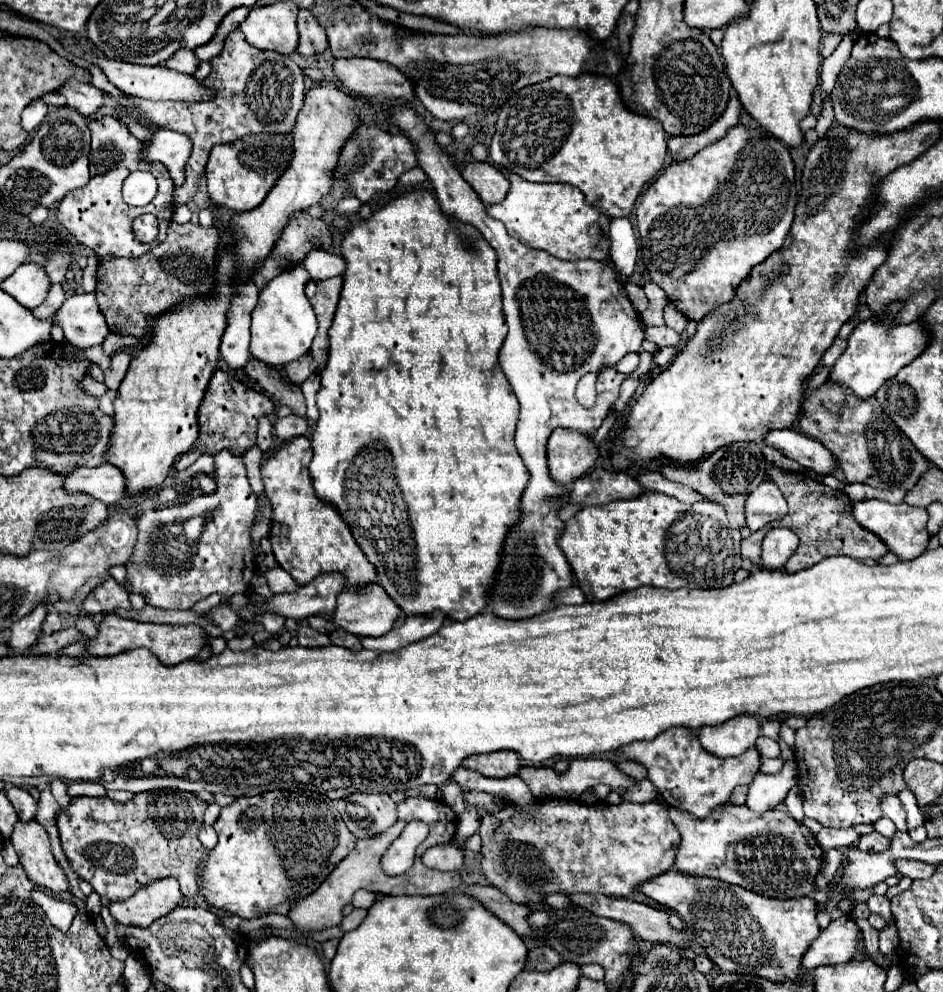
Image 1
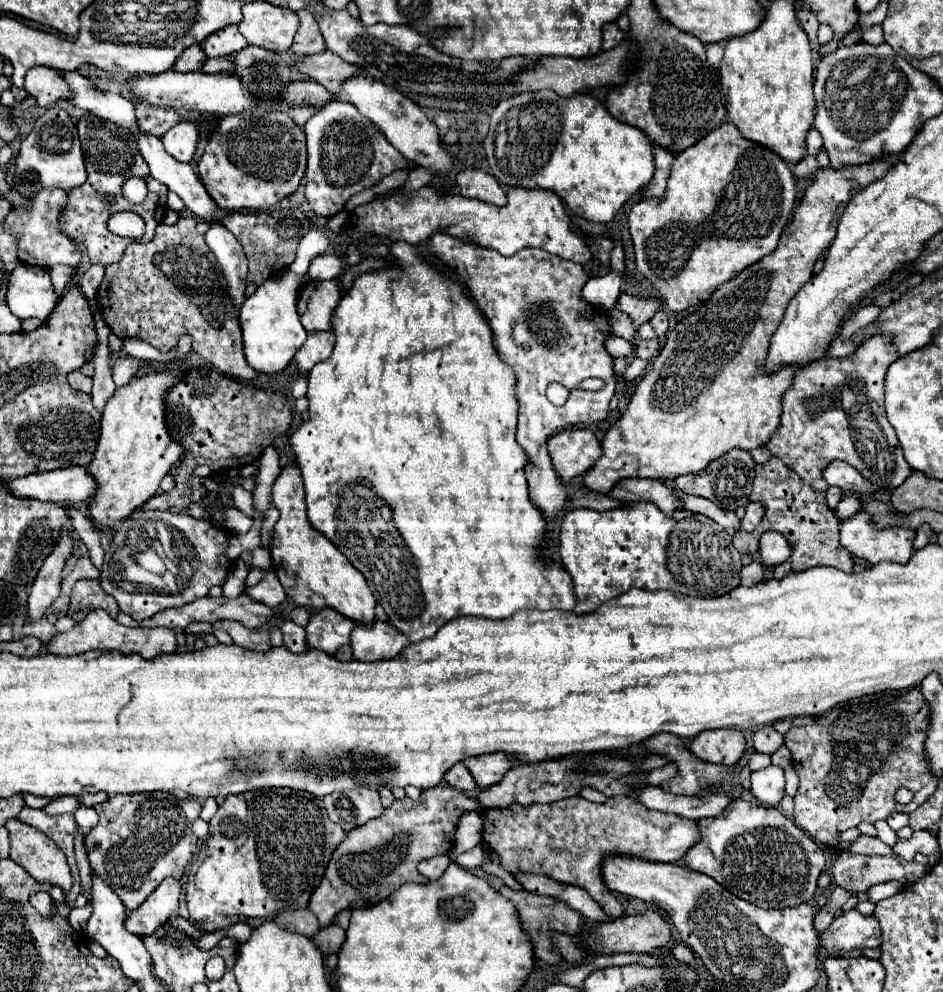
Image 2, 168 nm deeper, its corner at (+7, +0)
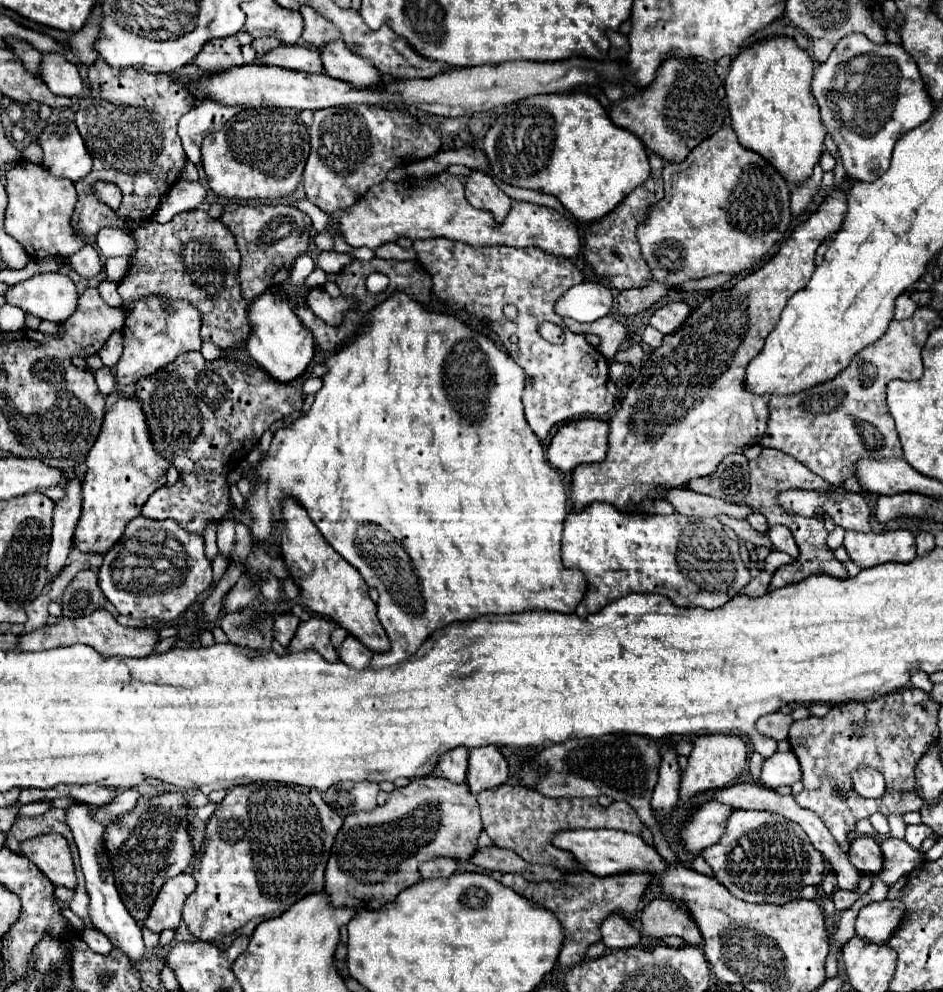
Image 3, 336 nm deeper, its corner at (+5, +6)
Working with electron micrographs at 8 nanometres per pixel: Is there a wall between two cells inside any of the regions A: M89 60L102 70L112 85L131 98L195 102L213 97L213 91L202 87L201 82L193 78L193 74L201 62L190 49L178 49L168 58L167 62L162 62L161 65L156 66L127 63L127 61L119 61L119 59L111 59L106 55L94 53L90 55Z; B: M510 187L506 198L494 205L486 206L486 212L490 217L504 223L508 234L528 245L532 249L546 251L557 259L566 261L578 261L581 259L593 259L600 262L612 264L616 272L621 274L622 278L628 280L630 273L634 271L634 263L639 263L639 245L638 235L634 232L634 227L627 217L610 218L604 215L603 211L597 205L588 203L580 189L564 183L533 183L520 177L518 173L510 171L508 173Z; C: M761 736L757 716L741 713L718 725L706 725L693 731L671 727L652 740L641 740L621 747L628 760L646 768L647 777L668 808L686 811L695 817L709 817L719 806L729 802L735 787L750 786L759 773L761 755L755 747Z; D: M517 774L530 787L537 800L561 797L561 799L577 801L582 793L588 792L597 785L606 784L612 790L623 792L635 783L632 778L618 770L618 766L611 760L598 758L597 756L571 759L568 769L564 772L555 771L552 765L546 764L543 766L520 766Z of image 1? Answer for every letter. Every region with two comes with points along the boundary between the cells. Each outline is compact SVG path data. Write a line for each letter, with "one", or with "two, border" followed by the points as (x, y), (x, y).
A: two, border (160, 65), (176, 70), (192, 76)
B: two, border (611, 218), (608, 225), (610, 242), (609, 260)
C: two, border (696, 731), (699, 742), (710, 753), (718, 756), (735, 756), (748, 747), (754, 746)
D: one

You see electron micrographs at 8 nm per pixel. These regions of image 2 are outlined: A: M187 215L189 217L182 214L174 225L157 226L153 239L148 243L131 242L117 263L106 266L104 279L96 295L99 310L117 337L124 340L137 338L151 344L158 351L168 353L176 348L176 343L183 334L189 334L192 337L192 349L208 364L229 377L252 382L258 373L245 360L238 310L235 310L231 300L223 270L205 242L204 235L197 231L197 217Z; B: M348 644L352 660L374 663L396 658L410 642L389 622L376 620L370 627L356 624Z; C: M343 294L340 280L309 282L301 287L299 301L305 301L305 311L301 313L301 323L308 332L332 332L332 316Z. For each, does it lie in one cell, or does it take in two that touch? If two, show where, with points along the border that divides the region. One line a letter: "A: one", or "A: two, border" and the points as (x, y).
A: one
B: one
C: one

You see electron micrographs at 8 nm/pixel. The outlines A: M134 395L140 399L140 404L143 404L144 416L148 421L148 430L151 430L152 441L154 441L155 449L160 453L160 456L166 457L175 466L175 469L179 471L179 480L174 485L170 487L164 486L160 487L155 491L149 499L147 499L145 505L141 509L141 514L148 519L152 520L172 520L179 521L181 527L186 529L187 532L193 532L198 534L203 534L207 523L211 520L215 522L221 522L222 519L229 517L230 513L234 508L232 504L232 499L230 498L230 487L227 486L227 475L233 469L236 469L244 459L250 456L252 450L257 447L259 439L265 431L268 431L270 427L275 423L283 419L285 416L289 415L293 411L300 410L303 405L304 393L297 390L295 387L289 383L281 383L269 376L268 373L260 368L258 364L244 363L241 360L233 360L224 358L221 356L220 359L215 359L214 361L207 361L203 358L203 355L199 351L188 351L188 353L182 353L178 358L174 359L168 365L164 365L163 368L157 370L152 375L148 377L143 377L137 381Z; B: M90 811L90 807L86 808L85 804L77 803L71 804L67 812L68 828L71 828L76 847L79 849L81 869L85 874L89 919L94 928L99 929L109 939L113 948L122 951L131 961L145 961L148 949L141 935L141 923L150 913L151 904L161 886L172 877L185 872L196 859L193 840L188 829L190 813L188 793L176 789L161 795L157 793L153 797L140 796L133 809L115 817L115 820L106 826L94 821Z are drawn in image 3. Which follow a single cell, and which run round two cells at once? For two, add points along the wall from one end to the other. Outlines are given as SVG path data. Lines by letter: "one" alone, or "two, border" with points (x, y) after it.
A: one
B: two, border (104, 826), (102, 844), (109, 859), (112, 877), (120, 899), (126, 910), (140, 923)

